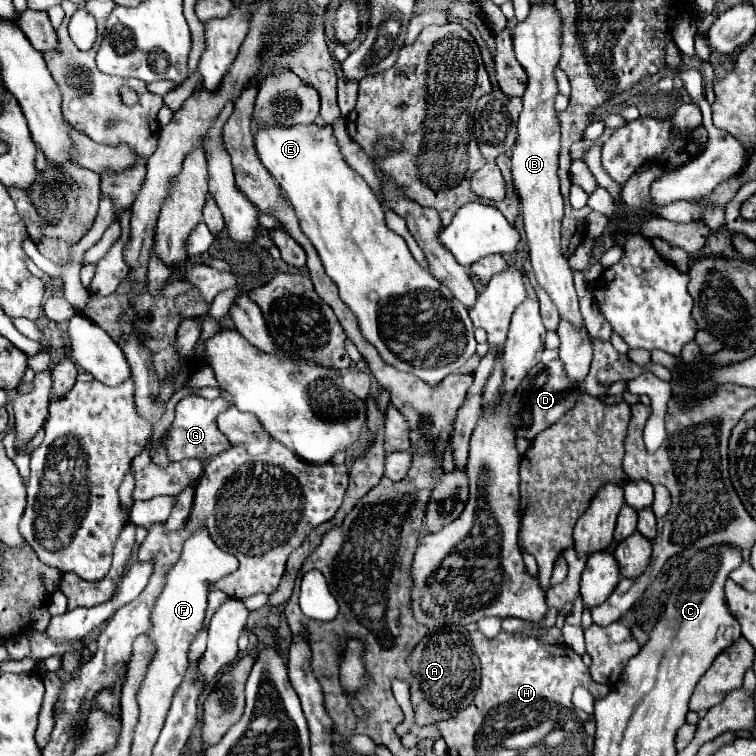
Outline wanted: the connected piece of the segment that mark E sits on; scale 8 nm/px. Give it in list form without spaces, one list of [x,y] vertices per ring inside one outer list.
[[[300,124],[300,126],[266,126],[254,136],[256,150],[262,164],[274,176],[290,200],[300,228],[314,244],[326,274],[336,282],[342,302],[356,314],[362,336],[374,344],[386,364],[410,374],[420,374],[430,386],[440,384],[476,352],[474,324],[464,304],[454,300],[452,292],[444,288],[426,268],[422,268],[410,254],[402,236],[386,226],[384,208],[374,196],[364,178],[354,172],[342,158],[332,128],[328,124]]]

